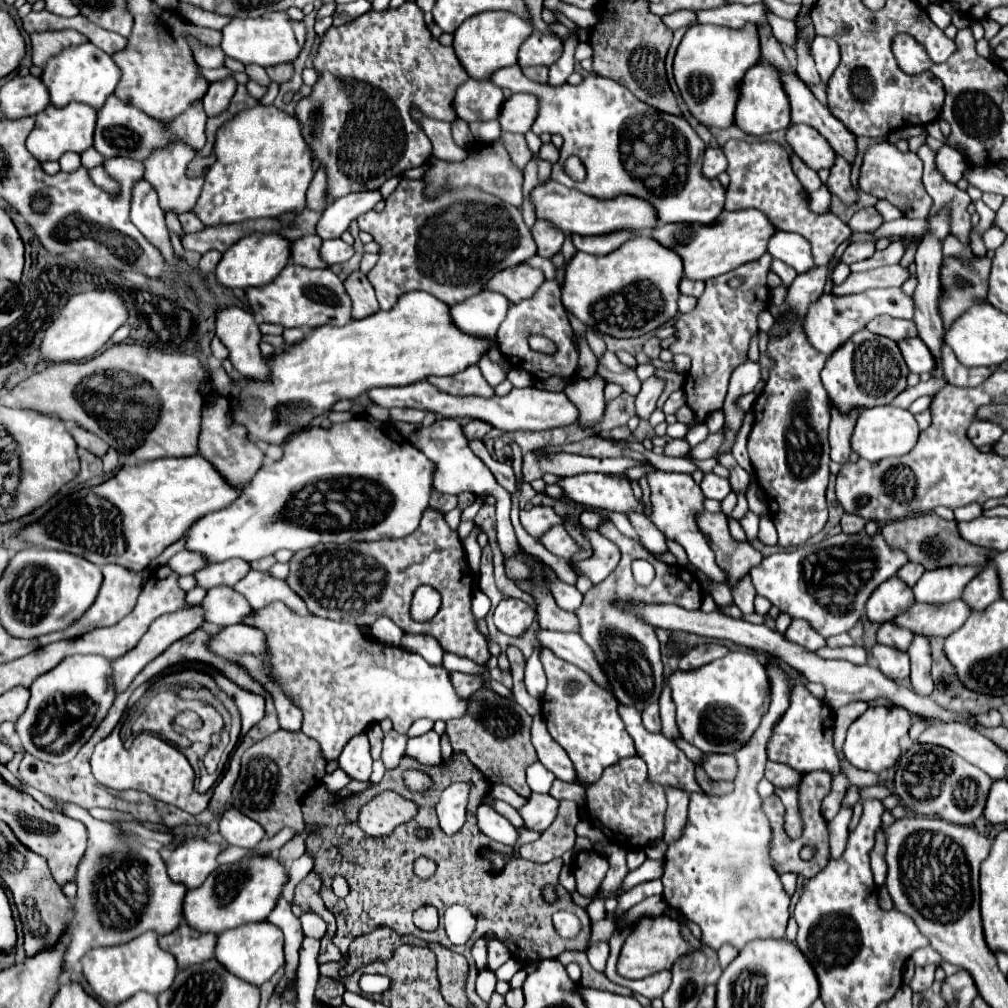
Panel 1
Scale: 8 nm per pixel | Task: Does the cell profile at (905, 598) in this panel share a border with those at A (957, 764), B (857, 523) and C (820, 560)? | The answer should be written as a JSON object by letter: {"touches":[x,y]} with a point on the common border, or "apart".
{"A":"apart","B":"apart","C":{"touches":[873,591]}}

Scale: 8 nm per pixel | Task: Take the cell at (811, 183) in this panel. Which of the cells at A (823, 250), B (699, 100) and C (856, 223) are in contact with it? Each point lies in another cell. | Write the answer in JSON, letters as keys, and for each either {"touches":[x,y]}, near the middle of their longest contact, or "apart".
{"A":{"touches":[796,175]},"B":"apart","C":"apart"}

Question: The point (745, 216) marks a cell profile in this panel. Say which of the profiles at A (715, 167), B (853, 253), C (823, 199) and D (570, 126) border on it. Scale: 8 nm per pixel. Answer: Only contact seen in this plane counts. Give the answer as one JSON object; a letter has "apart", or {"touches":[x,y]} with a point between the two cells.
{"A":"apart","B":"apart","C":"apart","D":{"touches":[692,222]}}

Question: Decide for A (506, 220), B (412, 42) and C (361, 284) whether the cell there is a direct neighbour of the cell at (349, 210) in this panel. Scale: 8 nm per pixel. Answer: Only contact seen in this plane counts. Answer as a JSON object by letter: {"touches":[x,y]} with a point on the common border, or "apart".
{"A":{"touches":[364,213]},"B":{"touches":[352,193]},"C":"apart"}

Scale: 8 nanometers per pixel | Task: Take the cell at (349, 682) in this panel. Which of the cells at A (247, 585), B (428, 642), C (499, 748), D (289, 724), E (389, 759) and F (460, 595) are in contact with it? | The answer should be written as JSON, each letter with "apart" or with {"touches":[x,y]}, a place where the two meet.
{"A":{"touches":[285,605]},"B":{"touches":[419,654]},"C":{"touches":[462,715]},"D":{"touches":[296,706]},"E":{"touches":[399,732]},"F":{"touches":[334,619]}}

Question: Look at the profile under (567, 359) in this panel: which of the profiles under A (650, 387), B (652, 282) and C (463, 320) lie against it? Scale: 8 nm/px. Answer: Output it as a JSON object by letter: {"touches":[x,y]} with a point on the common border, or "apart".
{"A":"apart","B":{"touches":[561,299]},"C":{"touches":[501,323]}}

